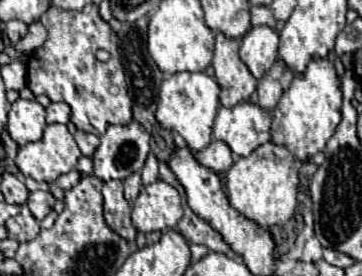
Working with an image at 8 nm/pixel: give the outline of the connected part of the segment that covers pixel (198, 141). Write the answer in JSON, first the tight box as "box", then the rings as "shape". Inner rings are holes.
{"box":[155,73,221,153],"shape":[[[173,73],[163,81],[159,89],[155,119],[163,129],[181,135],[187,147],[197,153],[211,143],[211,129],[219,107],[219,91],[221,89],[217,81],[205,73]]]}

